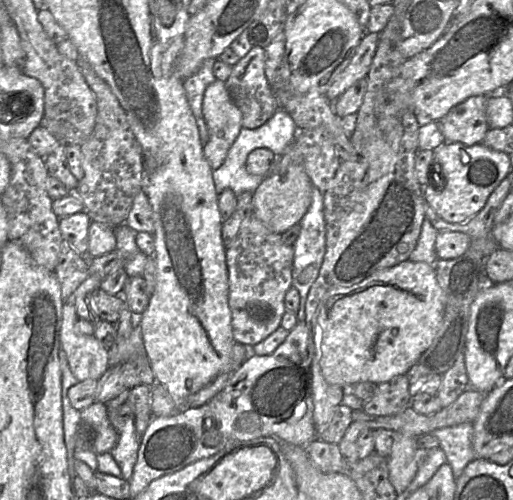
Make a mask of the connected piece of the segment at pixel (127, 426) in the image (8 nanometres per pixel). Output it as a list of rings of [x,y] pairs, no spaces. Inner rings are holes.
[[[123,391],[110,400],[106,407],[109,420],[118,435],[117,444],[110,453],[121,469],[123,479],[129,482],[137,461],[141,437],[136,432],[134,416],[124,416],[117,412],[117,409],[127,402],[128,391]]]

